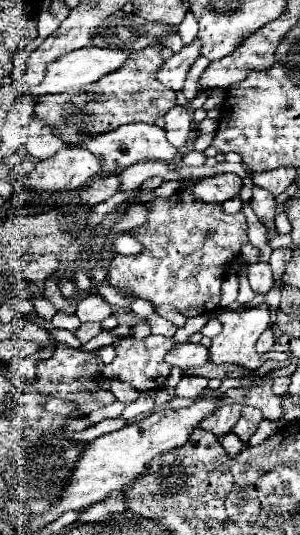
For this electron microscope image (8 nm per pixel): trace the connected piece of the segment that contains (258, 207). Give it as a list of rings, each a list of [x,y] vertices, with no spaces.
[[[255,186],[251,208],[257,214],[257,218],[263,222],[263,226],[267,228],[267,232],[269,232],[267,242],[271,242],[275,238],[275,234],[277,234],[277,230],[275,230],[275,208],[277,208],[275,196],[271,192]]]

